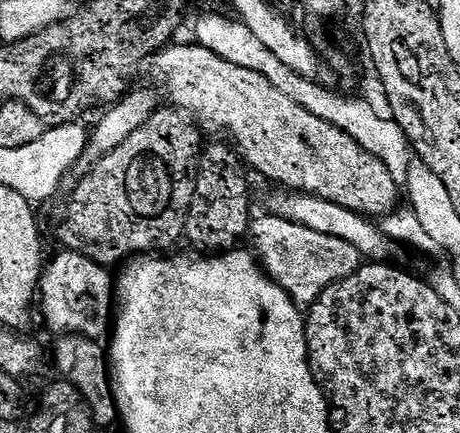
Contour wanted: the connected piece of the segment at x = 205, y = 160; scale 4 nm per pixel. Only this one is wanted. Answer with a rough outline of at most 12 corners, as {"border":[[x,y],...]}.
{"border":[[233,145],[200,155],[187,243],[233,250],[252,225],[247,171]]}

